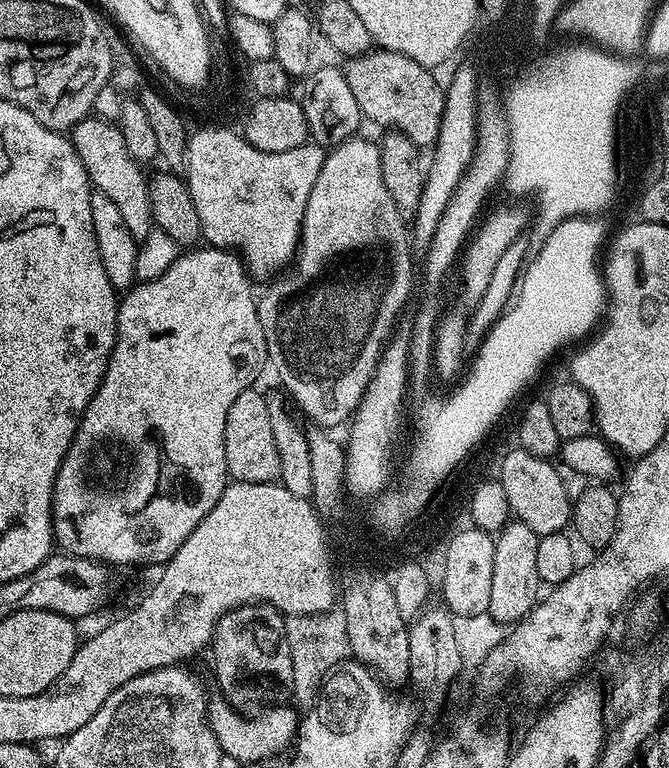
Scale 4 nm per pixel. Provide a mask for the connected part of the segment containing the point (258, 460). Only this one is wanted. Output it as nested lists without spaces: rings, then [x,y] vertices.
[[[255,387],[242,390],[226,413],[226,466],[236,482],[270,484],[280,475],[278,449],[274,446],[274,426],[270,426],[268,396]]]

